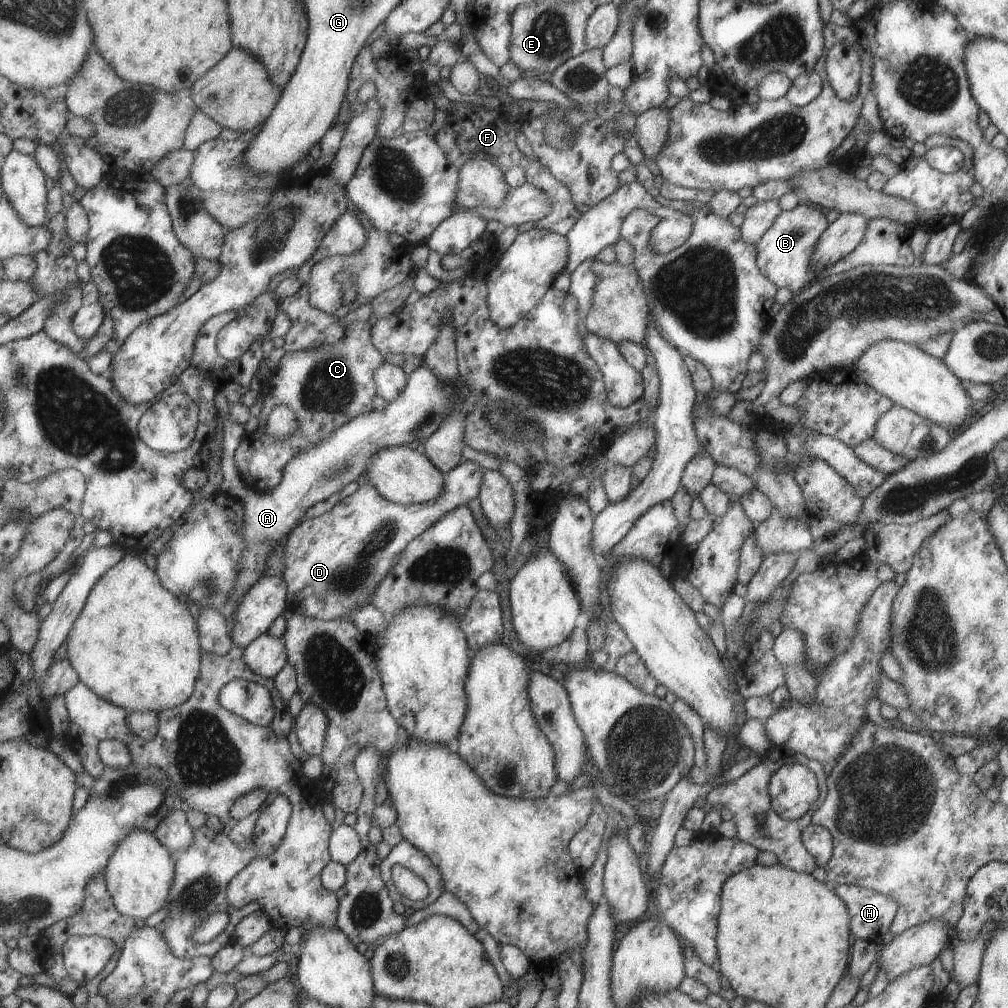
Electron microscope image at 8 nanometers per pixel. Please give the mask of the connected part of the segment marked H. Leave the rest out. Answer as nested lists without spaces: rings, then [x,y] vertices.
[[[854,884],[839,885],[832,888],[832,891],[841,898],[848,910],[850,934],[855,939],[878,944],[896,916],[898,902]]]

